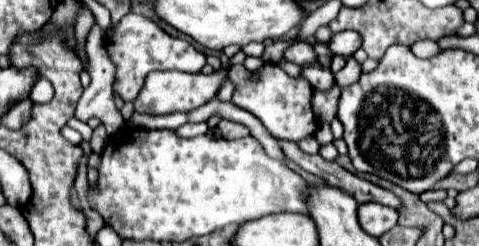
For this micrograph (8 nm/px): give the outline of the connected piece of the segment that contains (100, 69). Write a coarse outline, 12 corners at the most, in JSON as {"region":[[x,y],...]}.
{"region":[[104,31],[88,33],[92,83],[76,105],[76,119],[98,117],[110,137],[124,127],[114,107],[114,65]]}

